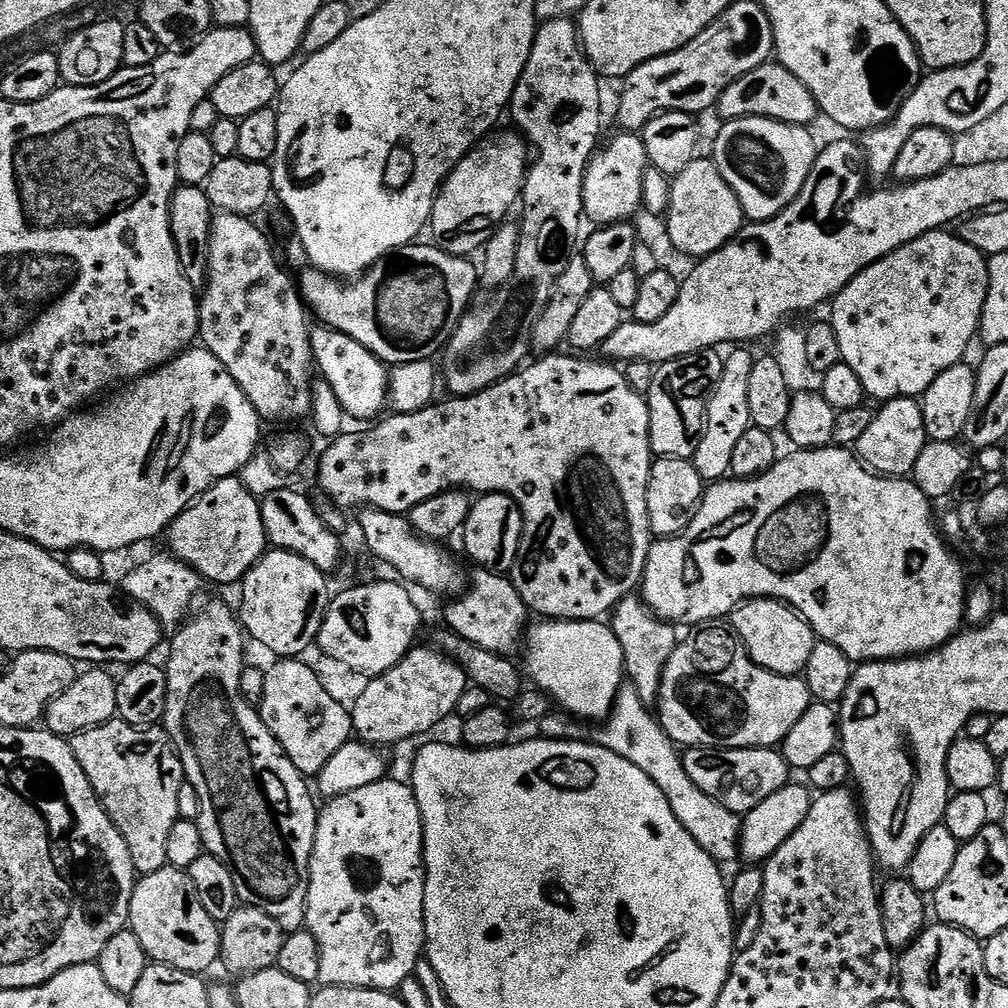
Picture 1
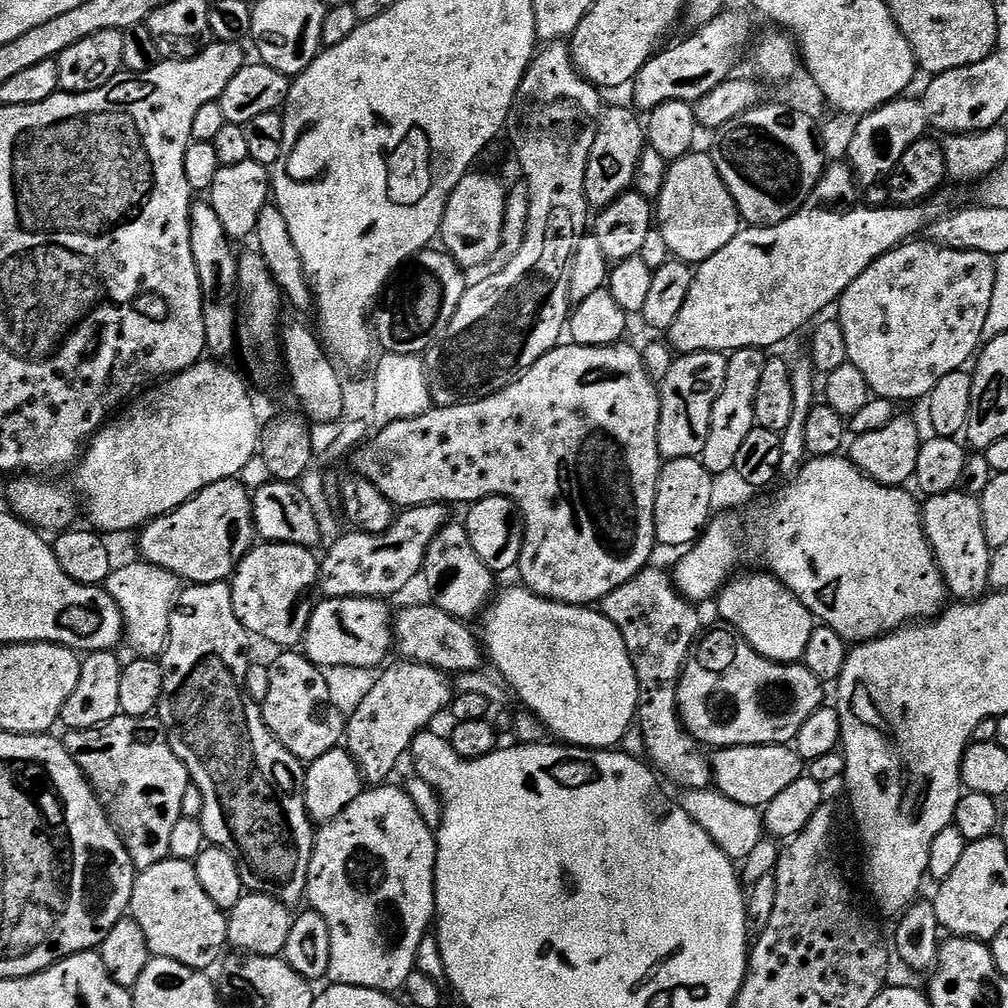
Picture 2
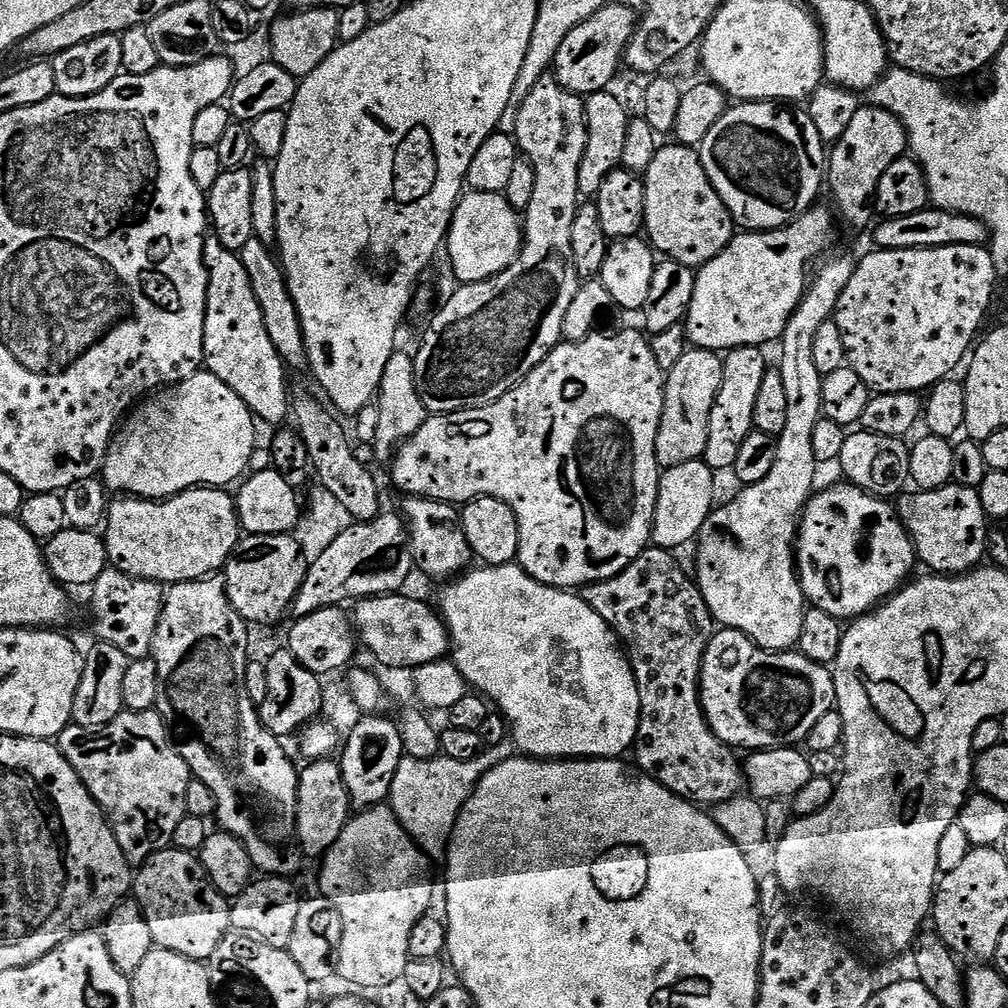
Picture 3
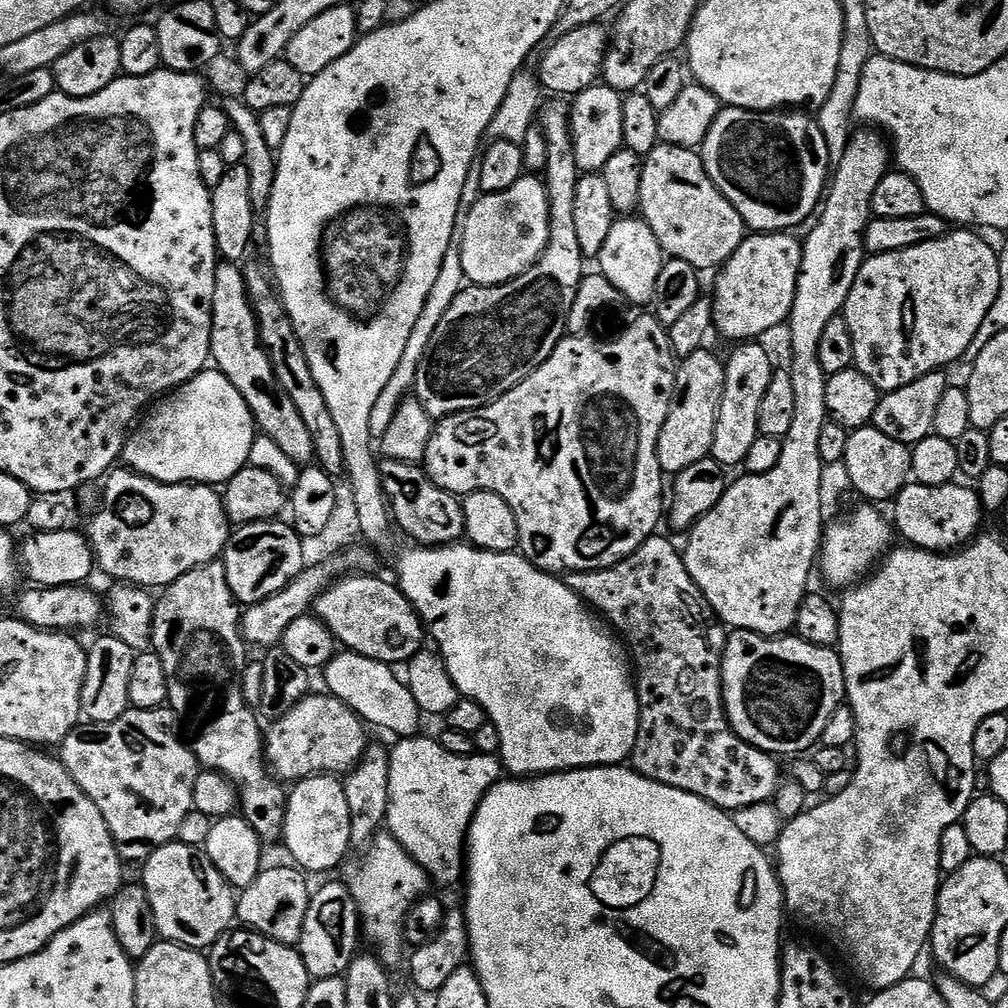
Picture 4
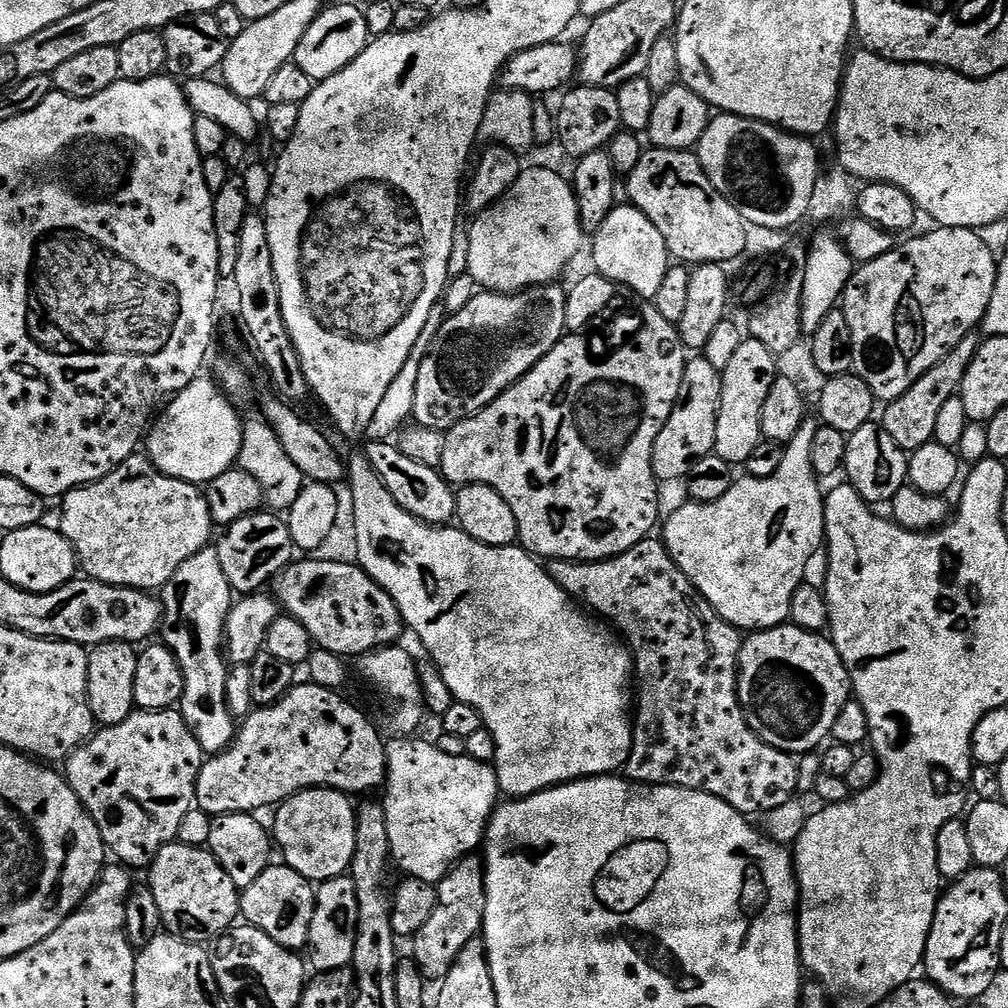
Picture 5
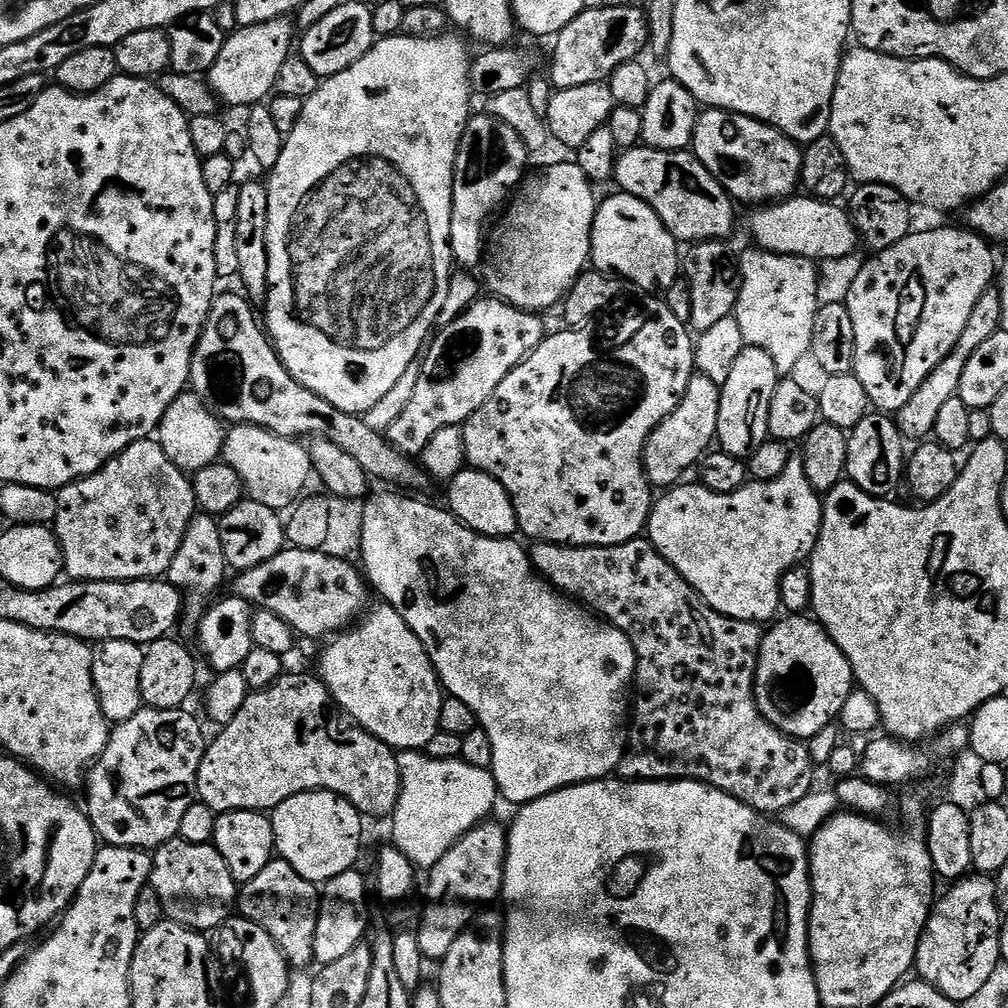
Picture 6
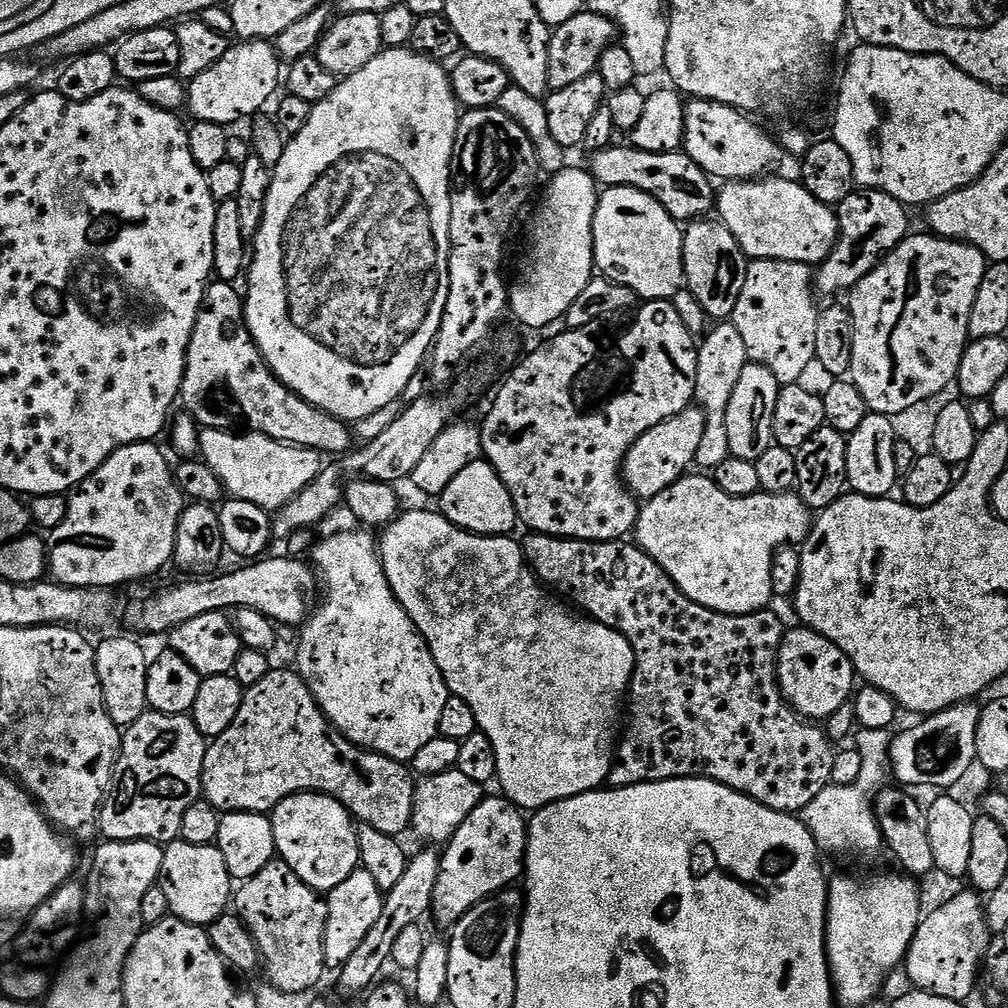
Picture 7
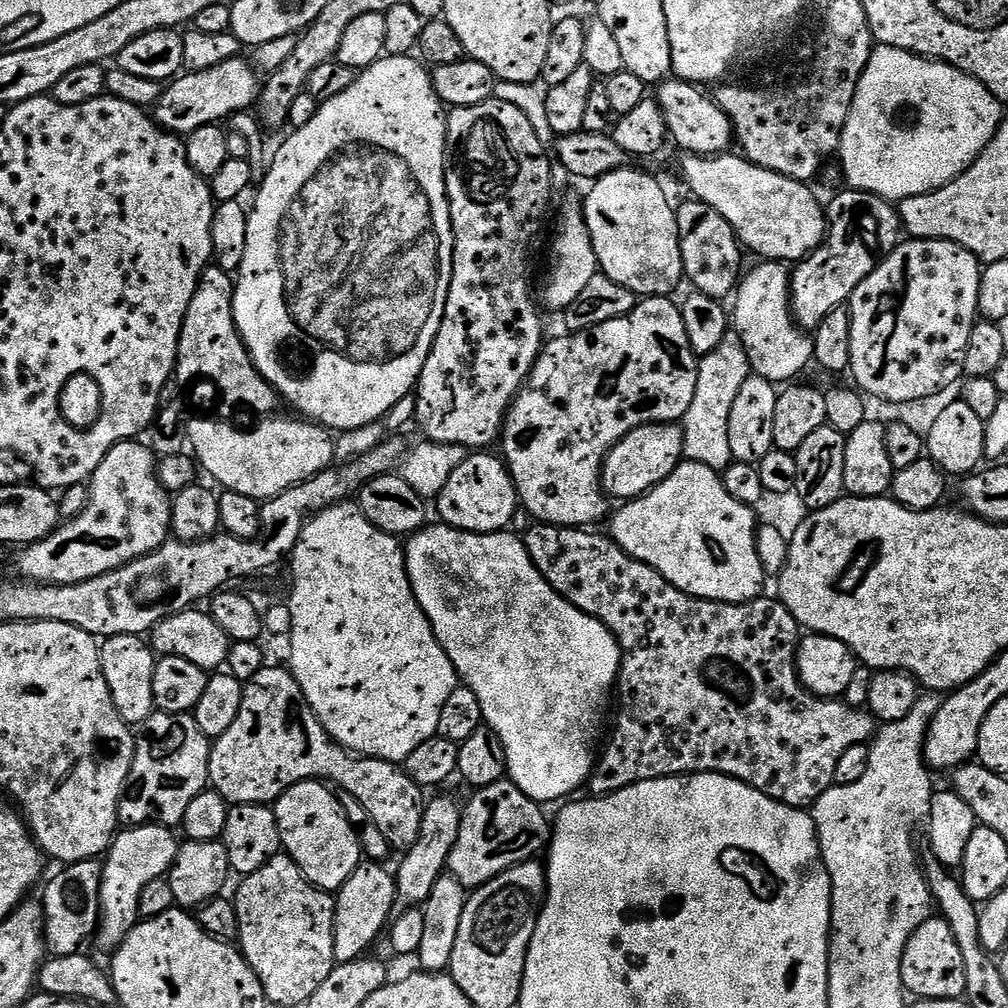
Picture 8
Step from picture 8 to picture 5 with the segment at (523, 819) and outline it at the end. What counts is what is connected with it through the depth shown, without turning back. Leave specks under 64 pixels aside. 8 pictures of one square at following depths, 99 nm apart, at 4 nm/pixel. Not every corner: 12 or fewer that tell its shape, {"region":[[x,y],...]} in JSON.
{"region":[[471,854],[436,885],[411,937],[425,981],[450,974],[481,935],[484,862]]}

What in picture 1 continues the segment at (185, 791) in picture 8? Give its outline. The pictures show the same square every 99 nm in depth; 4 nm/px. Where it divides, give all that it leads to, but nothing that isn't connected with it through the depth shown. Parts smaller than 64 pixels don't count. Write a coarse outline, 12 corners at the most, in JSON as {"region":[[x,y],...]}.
{"region":[[113,718],[74,758],[140,876],[169,867],[184,767],[163,727]]}

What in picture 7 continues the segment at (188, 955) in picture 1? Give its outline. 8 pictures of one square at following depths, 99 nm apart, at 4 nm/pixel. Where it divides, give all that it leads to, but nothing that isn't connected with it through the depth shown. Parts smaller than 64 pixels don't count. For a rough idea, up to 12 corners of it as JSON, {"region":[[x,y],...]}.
{"region":[[215,844],[163,845],[158,886],[175,919],[210,926],[234,881]]}

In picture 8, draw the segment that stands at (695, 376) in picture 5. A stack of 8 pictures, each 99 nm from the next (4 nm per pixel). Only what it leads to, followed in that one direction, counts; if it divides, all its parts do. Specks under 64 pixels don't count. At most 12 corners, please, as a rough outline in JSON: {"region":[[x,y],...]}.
{"region":[[679,423],[643,424],[604,459],[604,495],[645,496],[685,459]]}

